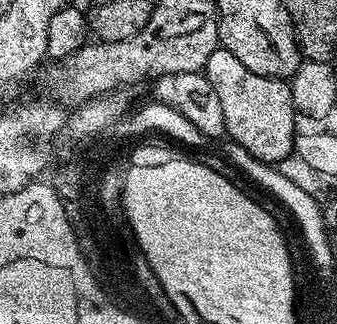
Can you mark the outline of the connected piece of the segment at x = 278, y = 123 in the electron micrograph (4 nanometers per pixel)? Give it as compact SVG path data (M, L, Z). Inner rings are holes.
M222 47L209 55L205 72L209 83L213 83L217 99L221 99L223 128L232 142L249 151L257 160L268 163L279 162L293 153L297 112L290 84L286 80L249 71L249 67L245 67L237 55Z

